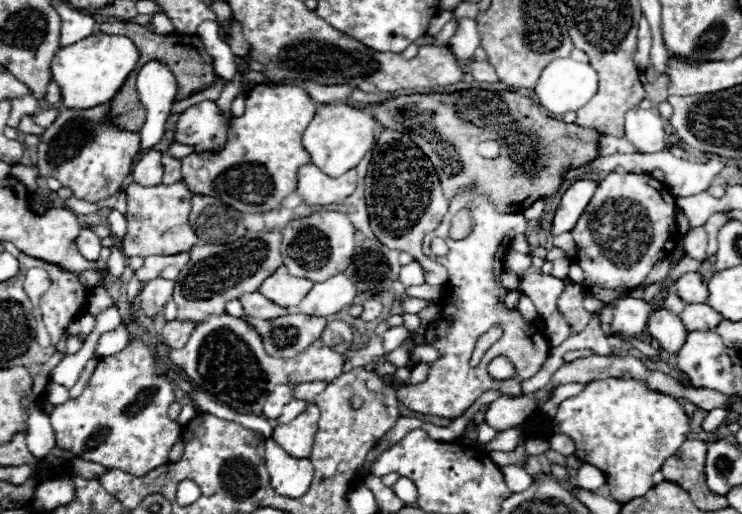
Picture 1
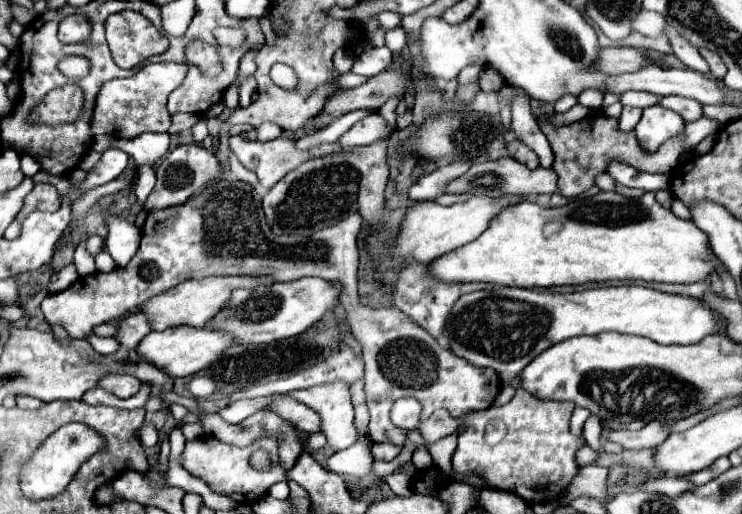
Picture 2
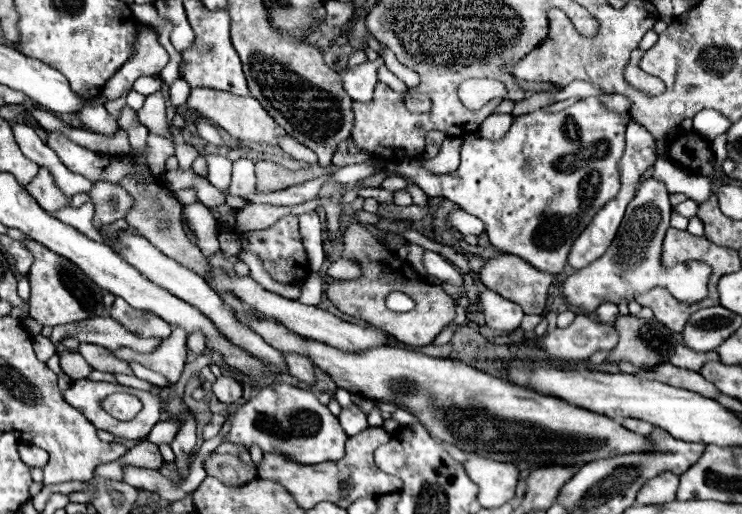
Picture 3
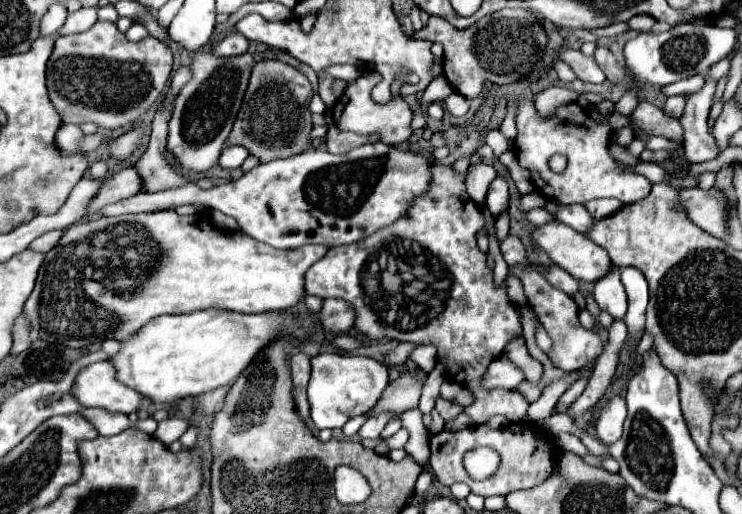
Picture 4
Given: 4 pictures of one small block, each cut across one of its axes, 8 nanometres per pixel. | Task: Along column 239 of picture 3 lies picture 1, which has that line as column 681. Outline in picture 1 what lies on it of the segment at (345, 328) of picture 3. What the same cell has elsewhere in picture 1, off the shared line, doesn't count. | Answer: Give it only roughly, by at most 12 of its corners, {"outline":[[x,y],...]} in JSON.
{"outline":[[700,272],[676,280],[676,294],[690,304],[706,302],[708,288]]}

